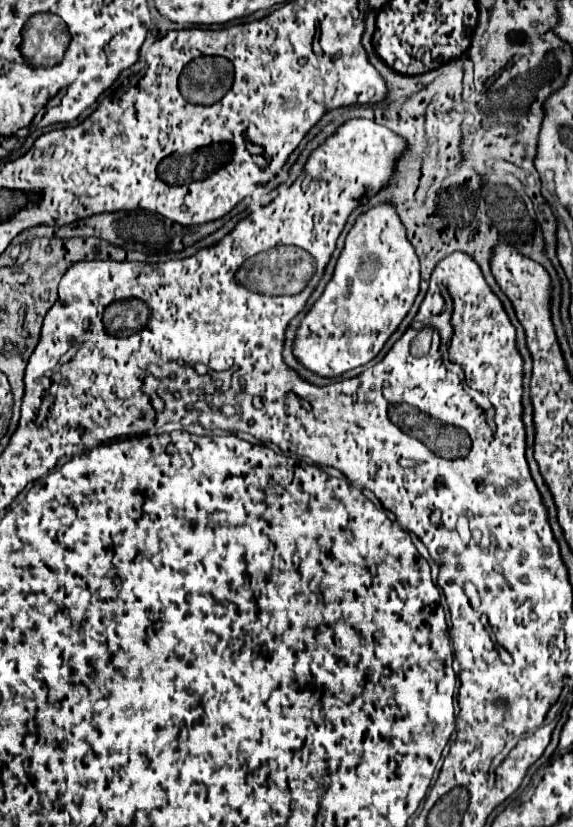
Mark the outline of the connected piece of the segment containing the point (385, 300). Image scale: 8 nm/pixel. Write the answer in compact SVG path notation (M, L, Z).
M385 202L363 212L345 238L333 278L297 326L293 356L325 378L337 378L347 370L365 366L411 310L419 280L419 258L395 206Z

